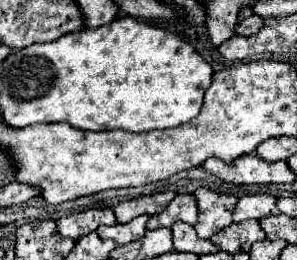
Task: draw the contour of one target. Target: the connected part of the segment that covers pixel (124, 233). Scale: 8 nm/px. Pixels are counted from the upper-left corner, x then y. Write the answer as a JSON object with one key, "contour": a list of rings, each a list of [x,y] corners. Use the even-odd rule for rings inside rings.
{"contour":[[[142,214],[138,218],[134,218],[132,222],[128,224],[112,224],[112,226],[100,226],[96,232],[100,238],[110,238],[114,240],[116,244],[128,244],[128,242],[134,242],[138,238],[144,236],[146,232],[146,222],[148,222],[148,216]]]}

